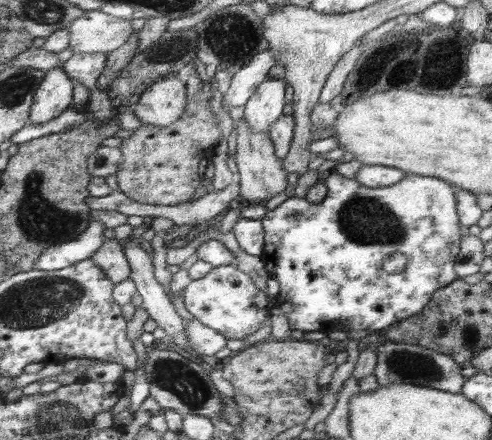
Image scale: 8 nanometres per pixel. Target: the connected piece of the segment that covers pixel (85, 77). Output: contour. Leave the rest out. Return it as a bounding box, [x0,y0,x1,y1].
[61,53,106,91]

